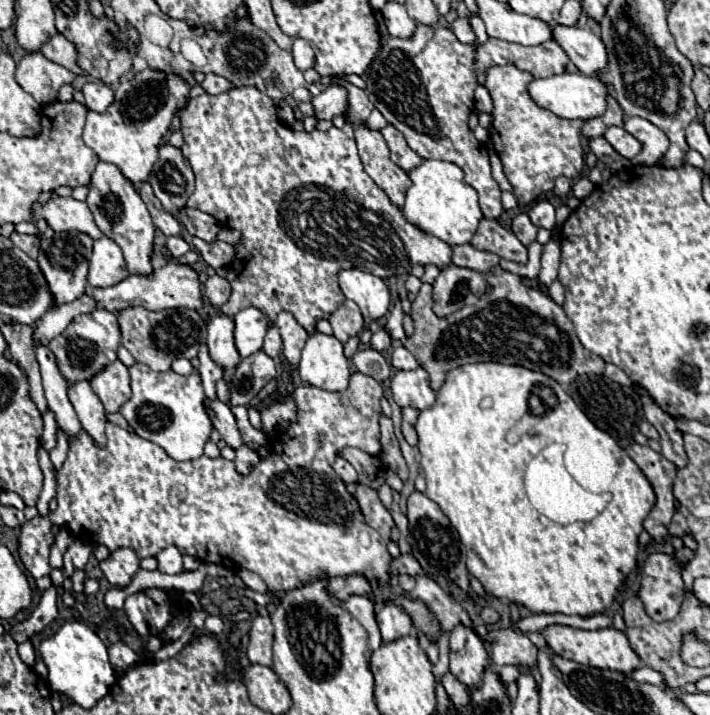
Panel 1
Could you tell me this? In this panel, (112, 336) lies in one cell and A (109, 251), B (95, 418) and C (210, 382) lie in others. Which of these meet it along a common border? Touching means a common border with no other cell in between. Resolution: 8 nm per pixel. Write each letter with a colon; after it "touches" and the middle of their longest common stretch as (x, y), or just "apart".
A: apart
B: touches (79, 381)
C: apart

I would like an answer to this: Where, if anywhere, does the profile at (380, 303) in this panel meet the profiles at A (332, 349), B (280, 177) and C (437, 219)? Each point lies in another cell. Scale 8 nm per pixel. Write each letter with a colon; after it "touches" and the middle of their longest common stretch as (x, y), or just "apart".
A: apart
B: touches (360, 269)
C: apart

